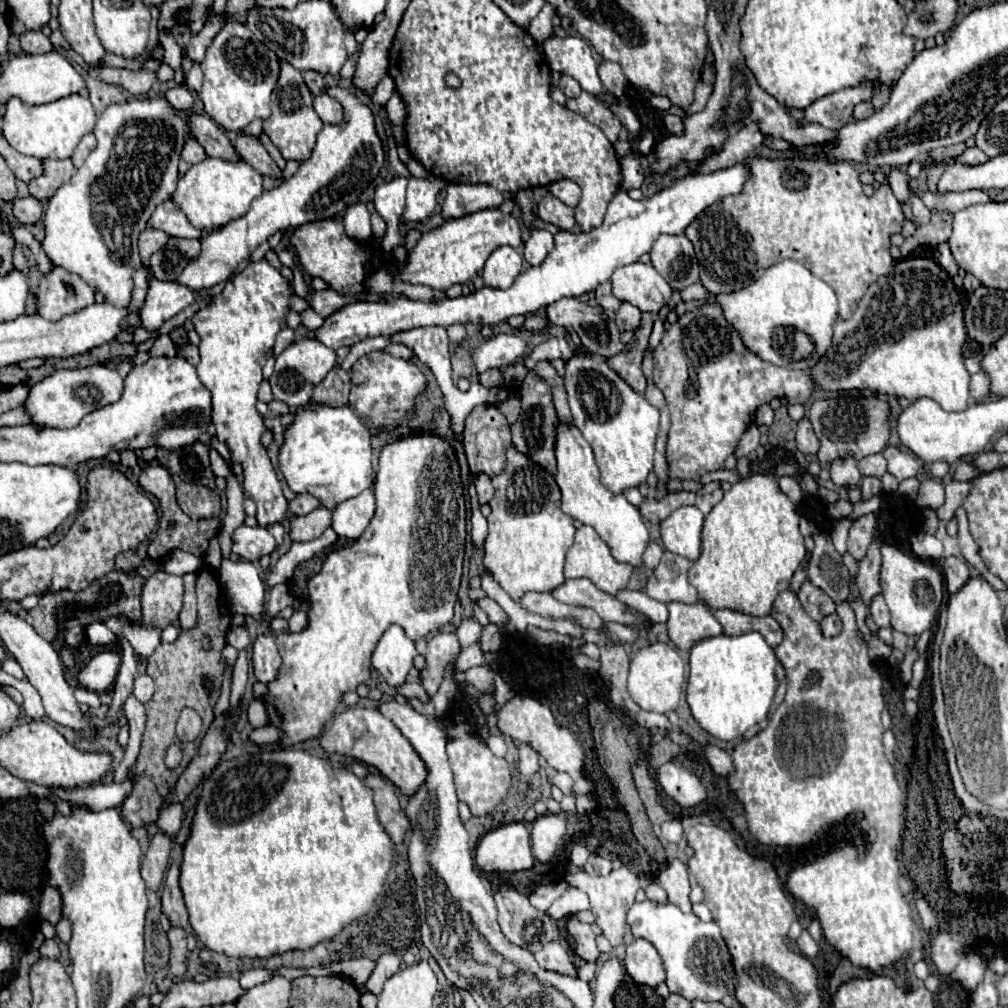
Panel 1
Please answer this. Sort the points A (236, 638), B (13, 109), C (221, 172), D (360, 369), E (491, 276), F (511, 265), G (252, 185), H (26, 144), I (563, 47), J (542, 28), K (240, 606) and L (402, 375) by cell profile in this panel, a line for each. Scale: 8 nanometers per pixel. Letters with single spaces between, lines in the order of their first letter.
A
B H
C G
D L
E F
I
J
K

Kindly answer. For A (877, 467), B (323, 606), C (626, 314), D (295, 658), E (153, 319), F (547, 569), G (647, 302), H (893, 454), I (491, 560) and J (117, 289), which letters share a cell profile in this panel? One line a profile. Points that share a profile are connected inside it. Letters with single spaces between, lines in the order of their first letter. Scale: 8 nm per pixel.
A
B D
C
E
F I
G
H
J

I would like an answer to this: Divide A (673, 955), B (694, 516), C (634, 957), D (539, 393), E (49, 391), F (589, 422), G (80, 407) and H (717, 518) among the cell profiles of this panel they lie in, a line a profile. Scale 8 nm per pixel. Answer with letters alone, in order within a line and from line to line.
A
B
C
D
E G
F
H

